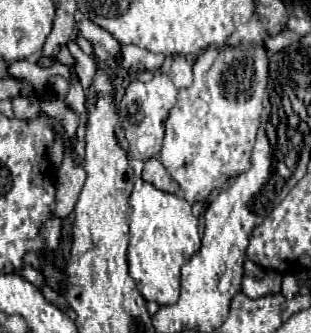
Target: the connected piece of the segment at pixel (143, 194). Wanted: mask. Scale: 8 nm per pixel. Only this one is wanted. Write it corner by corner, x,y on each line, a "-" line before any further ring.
117,128
117,142
127,152
129,164
135,170
135,188
129,200
129,226
131,226
131,242
127,250
129,272
135,278
135,284
145,300
153,300
159,306
175,304
179,300
179,270
181,266
201,248
197,218
191,212
191,204
175,194
167,194
147,184
141,178
143,162
129,156
129,142
125,140
123,128

